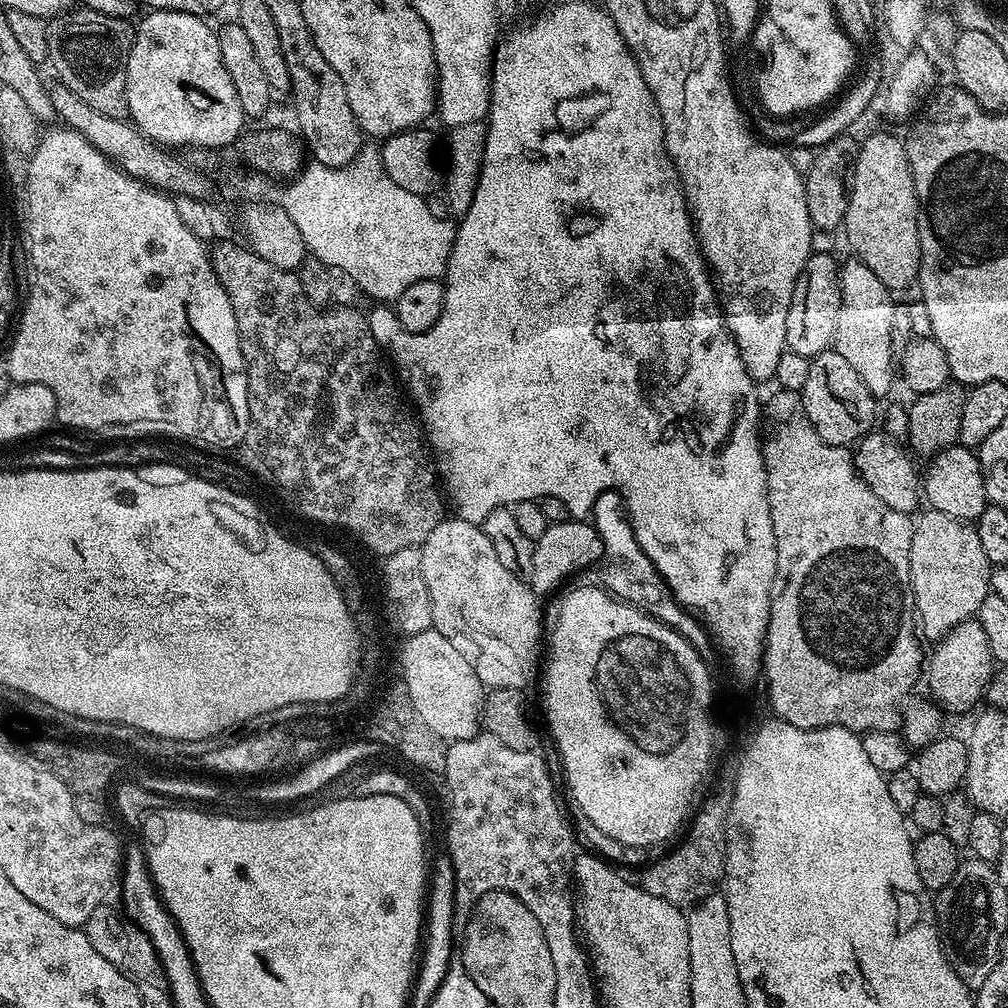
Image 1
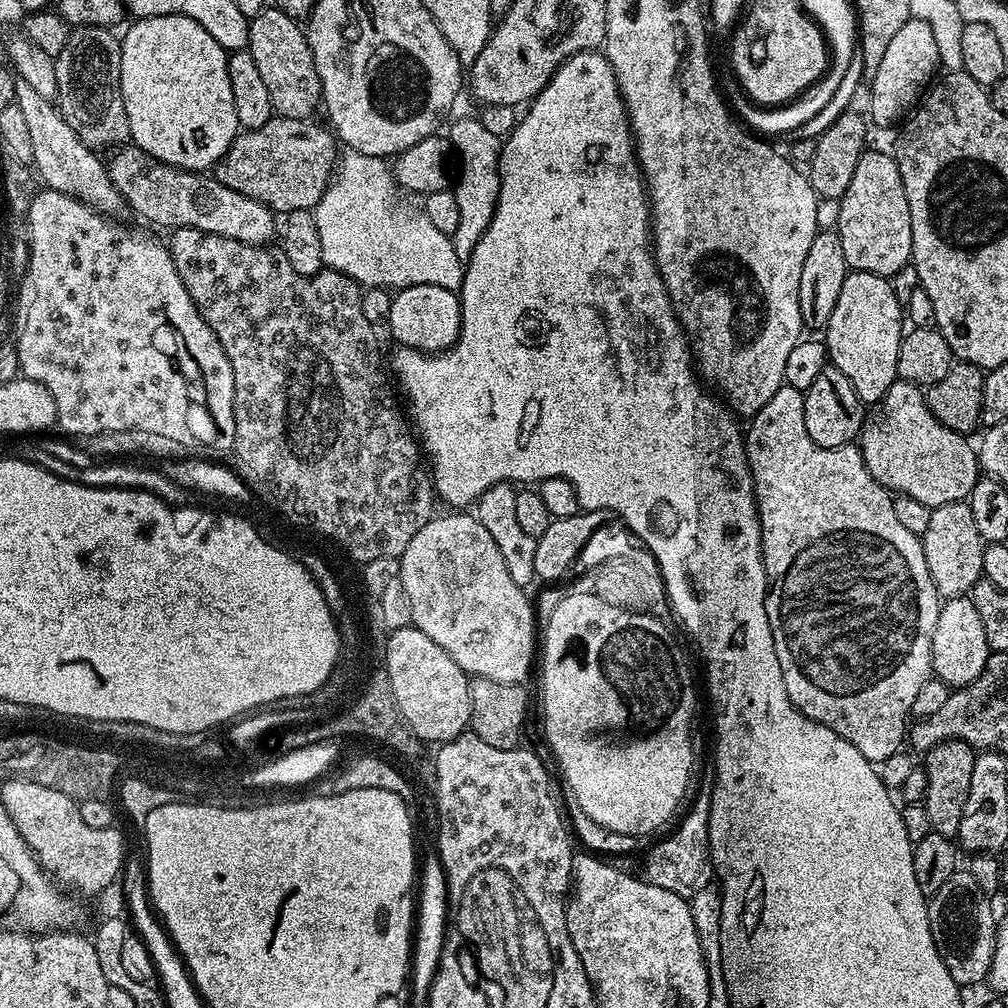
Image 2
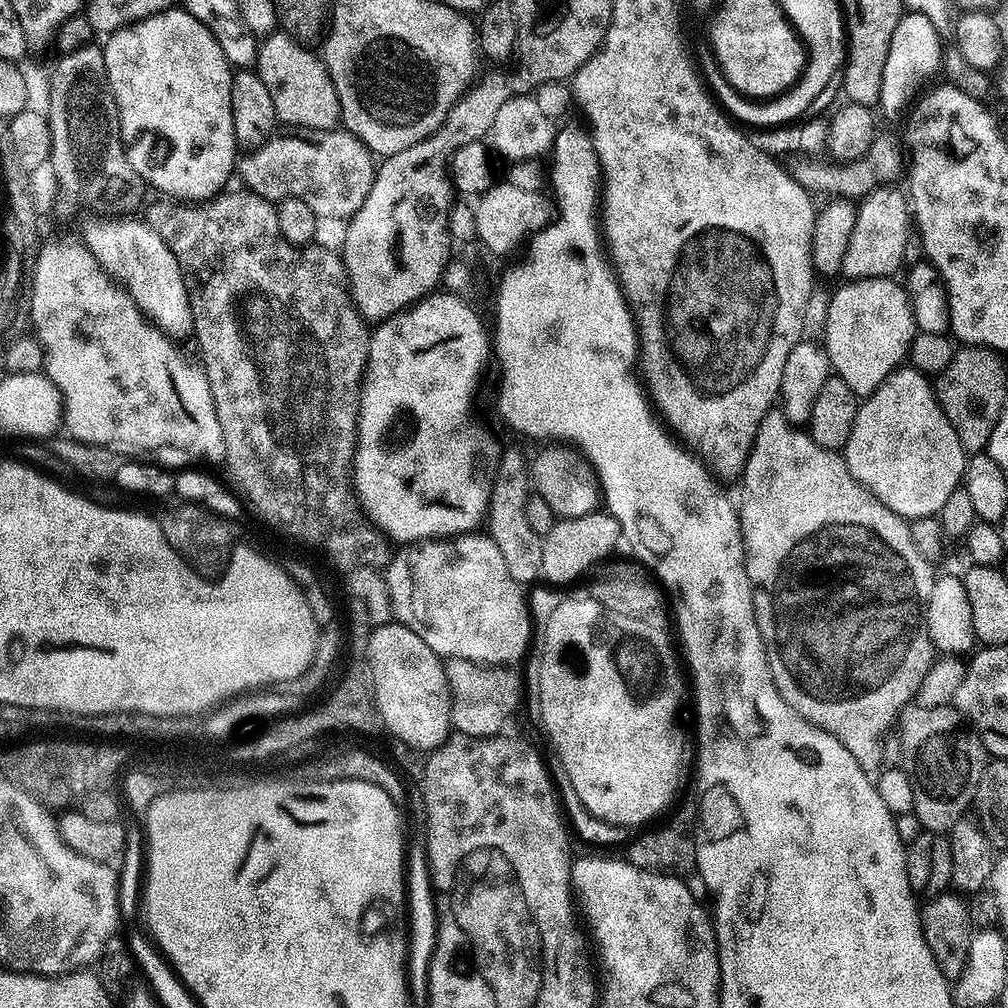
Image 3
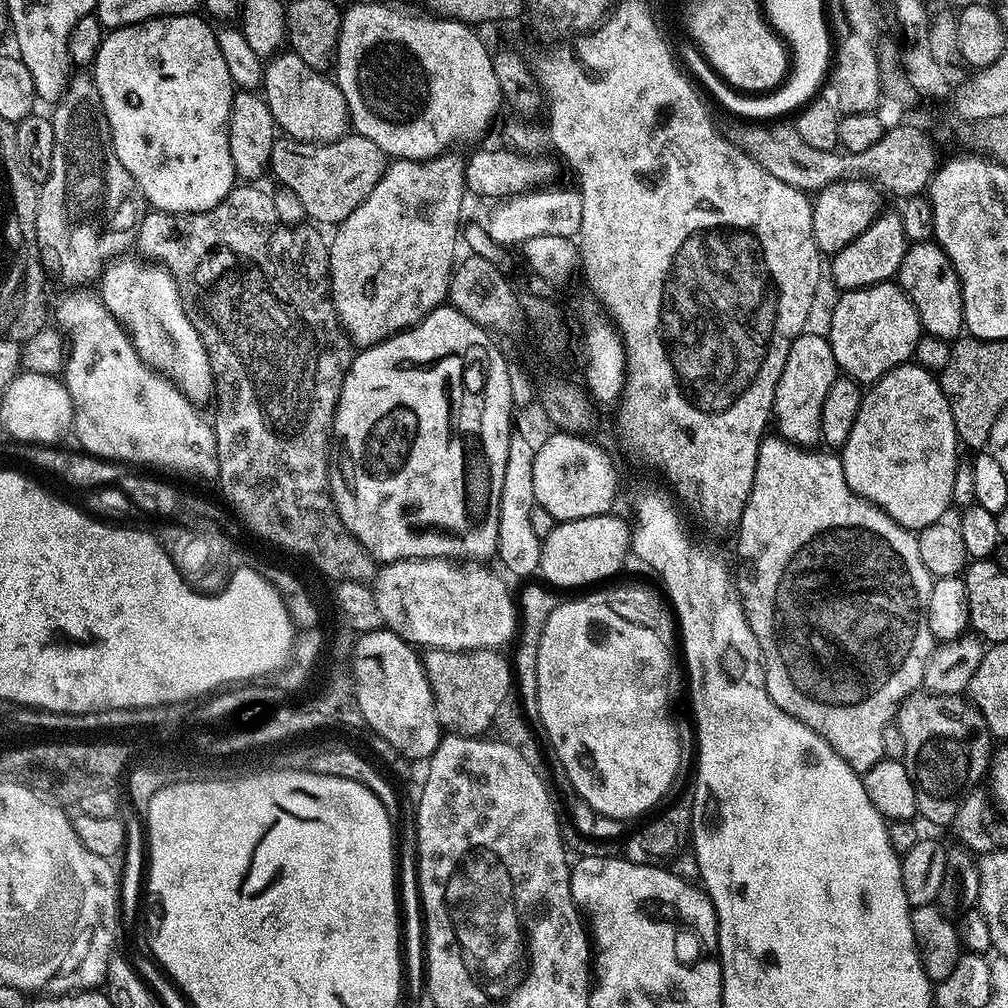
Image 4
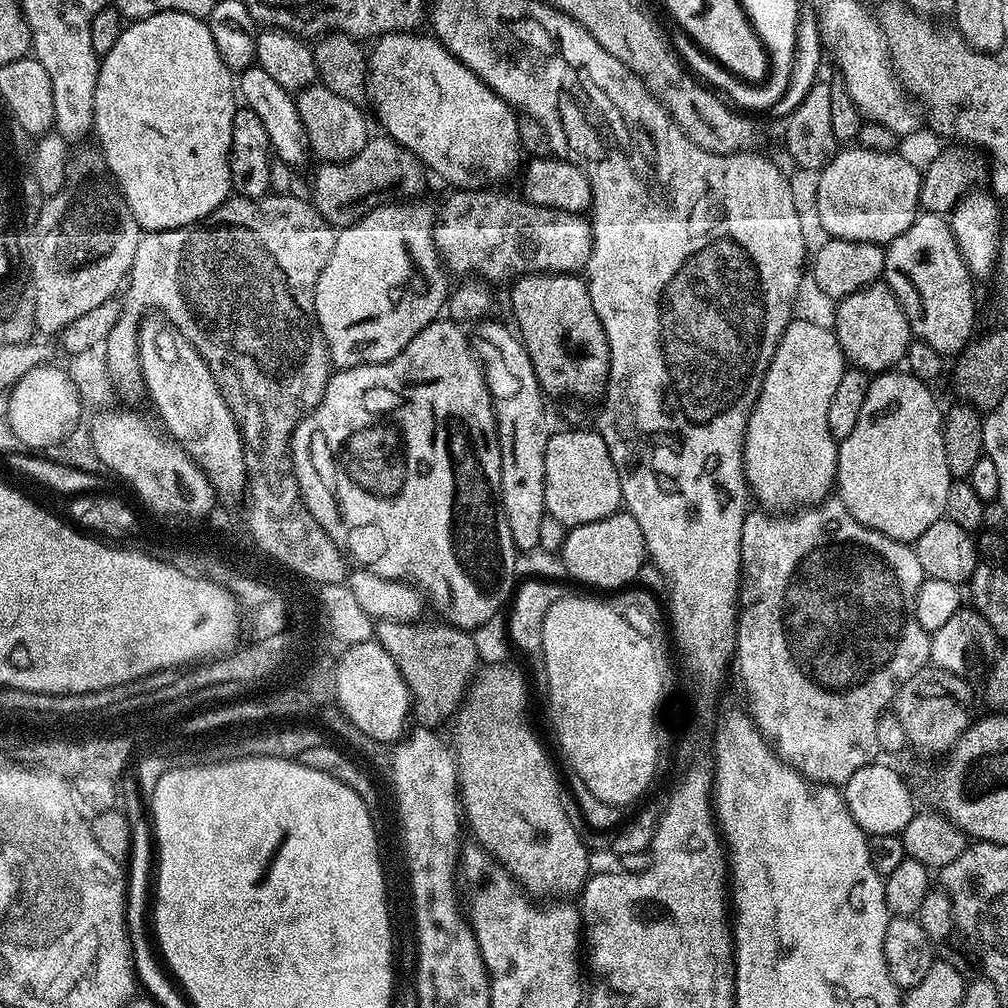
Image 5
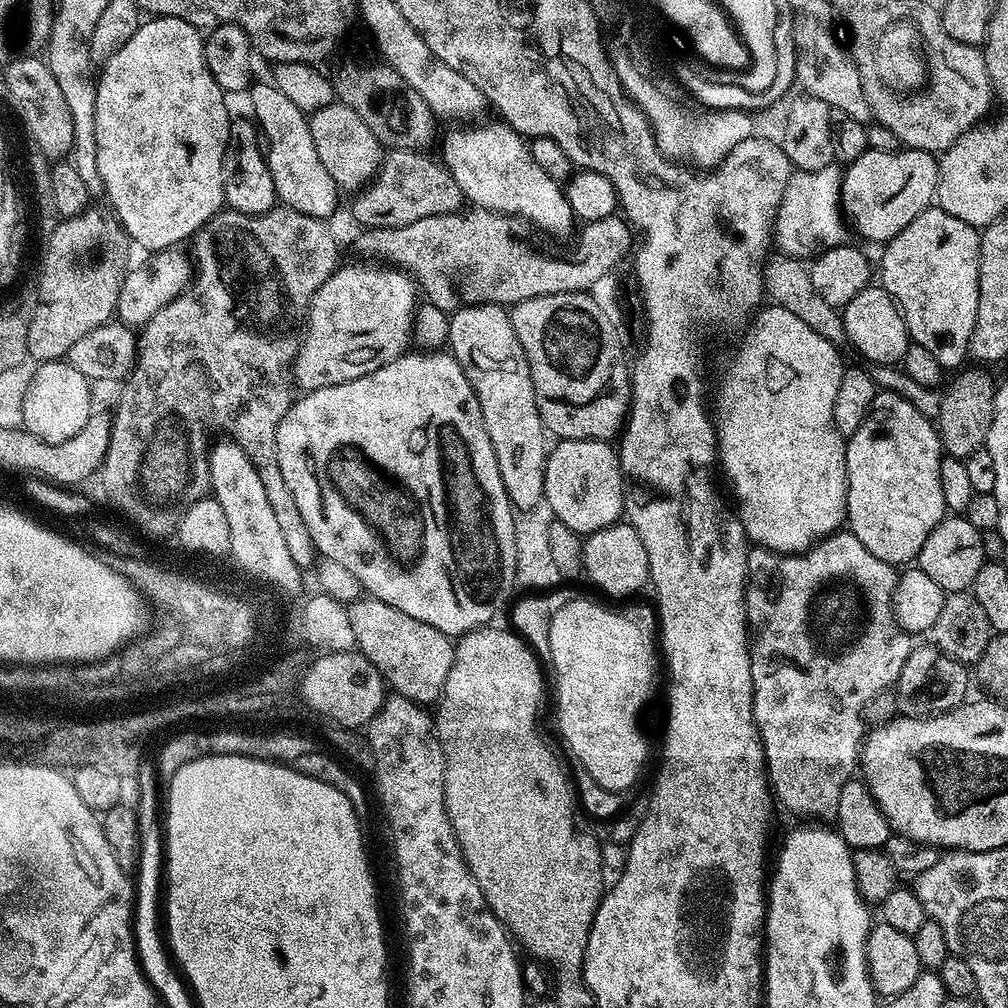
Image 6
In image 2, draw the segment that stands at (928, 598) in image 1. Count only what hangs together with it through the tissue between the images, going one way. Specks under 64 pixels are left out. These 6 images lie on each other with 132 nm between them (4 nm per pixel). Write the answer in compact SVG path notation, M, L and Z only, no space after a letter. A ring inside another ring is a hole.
M959 500L932 509L930 526L926 526L922 543L930 578L941 597L951 598L971 593L973 586L981 580L984 574L982 554L986 541L978 534L974 514L967 502Z

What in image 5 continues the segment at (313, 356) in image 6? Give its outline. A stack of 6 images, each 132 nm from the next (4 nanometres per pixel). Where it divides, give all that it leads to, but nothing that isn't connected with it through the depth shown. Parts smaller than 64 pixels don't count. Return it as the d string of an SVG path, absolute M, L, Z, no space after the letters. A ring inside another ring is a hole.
M377 203L361 220L337 231L330 262L326 262L316 283L314 310L324 332L328 359L337 369L381 364L394 358L427 324L445 311L450 295L449 277L440 249L436 247L434 212L424 204L388 203ZM408 244L420 244L420 268L416 268L412 261Z

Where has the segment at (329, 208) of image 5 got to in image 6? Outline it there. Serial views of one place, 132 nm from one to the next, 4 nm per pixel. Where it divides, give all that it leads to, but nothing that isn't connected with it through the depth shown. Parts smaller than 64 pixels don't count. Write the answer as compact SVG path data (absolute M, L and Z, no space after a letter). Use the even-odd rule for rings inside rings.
M397 148L381 159L376 175L368 181L363 191L353 195L356 197L350 202L357 225L368 230L401 228L418 222L418 218L461 211L465 199L458 182L454 182L439 159L431 160L424 155L428 154L411 148Z

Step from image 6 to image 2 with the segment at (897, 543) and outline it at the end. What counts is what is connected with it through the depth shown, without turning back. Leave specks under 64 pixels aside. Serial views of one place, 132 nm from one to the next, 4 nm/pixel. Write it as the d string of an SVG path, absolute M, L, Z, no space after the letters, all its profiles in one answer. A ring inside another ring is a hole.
M898 378L880 399L880 403L865 415L864 425L860 427L858 447L870 474L889 493L909 496L934 509L950 502L967 501L972 495L982 469L978 463L977 449L973 445L971 448L968 440L967 435L950 430L938 422L938 418L934 418L925 389L921 385Z

